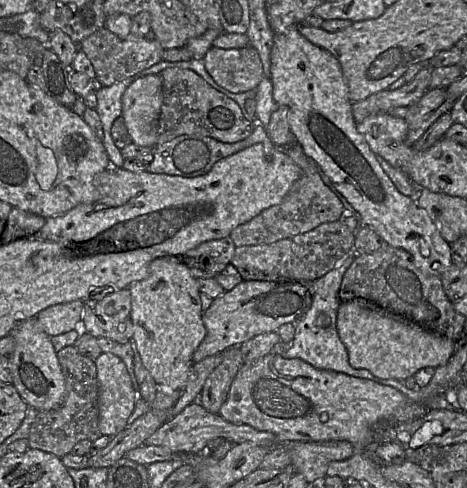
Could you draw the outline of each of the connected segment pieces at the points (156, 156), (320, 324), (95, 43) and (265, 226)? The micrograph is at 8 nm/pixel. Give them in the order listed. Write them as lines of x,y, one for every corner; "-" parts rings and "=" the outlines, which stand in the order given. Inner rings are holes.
189,60
189,61
178,61
175,62
174,66
165,66
167,68
180,68
180,69
189,69
196,72
199,76
203,78
203,80
208,83
215,90
221,92
228,98
234,100
239,106
243,117
253,123
253,131
251,135
244,140
235,142
235,143
223,143
214,138
202,136
200,134
186,134
176,137
175,139
170,140
169,142
156,145
152,149
153,161
148,167
147,171
150,173
158,173
158,174
168,174
168,175
177,175
183,177
198,177
207,174
214,164
219,160
231,156
249,146
252,146
256,143
261,143
264,148
264,152
266,156
271,157
276,150
276,146
272,143
270,138
268,137
265,127
262,126
261,122
256,119
255,116
249,115
244,107
244,103
247,99
255,99
256,97
256,88
241,92
241,93
232,93
225,88
219,86
212,77
208,74
205,69
204,61
202,60
=
353,249
346,257
338,262
332,270
323,276
298,280
309,290
312,296
312,304
305,315
295,324
294,339
290,344
286,344
287,347
285,351
282,351
281,355
288,359
301,359
317,369
340,372
349,376
368,379
380,385
393,387
412,401
423,403
423,395
420,389
411,390
406,387
403,382
394,379
379,379
368,370
355,369
349,364
347,349
340,340
337,332
337,311
341,303
338,291
346,270
357,255
357,252
=
104,27
83,39
77,45
78,50
84,52
91,62
99,87
111,86
157,64
162,61
165,51
154,38
139,37
132,33
127,36
117,36
=
297,142
282,149
301,168
302,175
292,185
288,194
280,204
263,210
260,214
234,228
229,234
238,246
271,244
297,234
308,232
317,226
334,222
341,218
344,207
340,199
323,182
318,164
307,156

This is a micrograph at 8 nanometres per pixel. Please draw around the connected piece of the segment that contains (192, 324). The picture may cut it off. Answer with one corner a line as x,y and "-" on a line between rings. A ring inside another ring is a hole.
180,257
154,259
148,275
129,286
131,295
131,342
144,368
161,389
177,390
186,381
193,363
193,354
206,336
202,321
198,281

